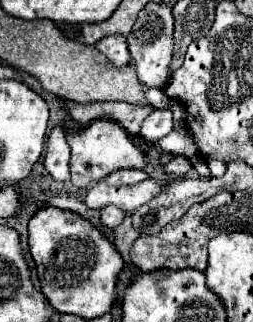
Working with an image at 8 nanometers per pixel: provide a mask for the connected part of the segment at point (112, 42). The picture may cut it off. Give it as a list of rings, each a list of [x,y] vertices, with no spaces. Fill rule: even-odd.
[[[105,36],[95,44],[95,48],[105,54],[113,66],[125,66],[129,64],[129,48],[123,36]]]

